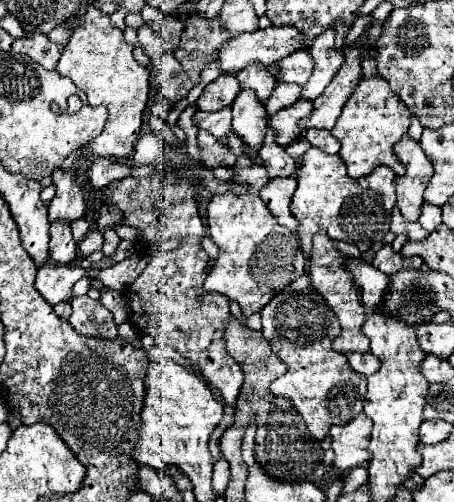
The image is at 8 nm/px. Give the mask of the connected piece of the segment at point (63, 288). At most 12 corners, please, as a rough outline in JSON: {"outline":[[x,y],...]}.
{"outline":[[47,264],[35,288],[51,304],[71,300],[71,286],[85,274],[79,266]]}

